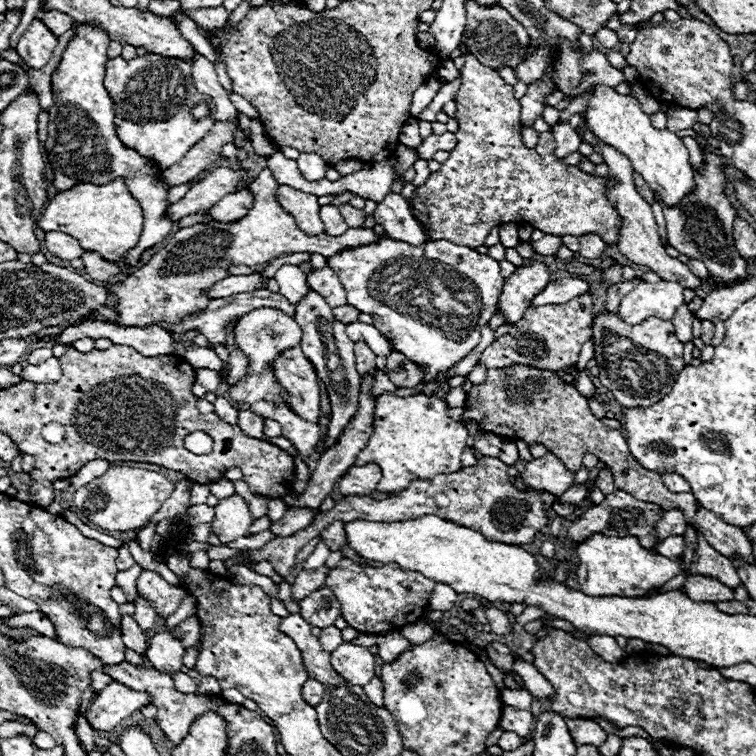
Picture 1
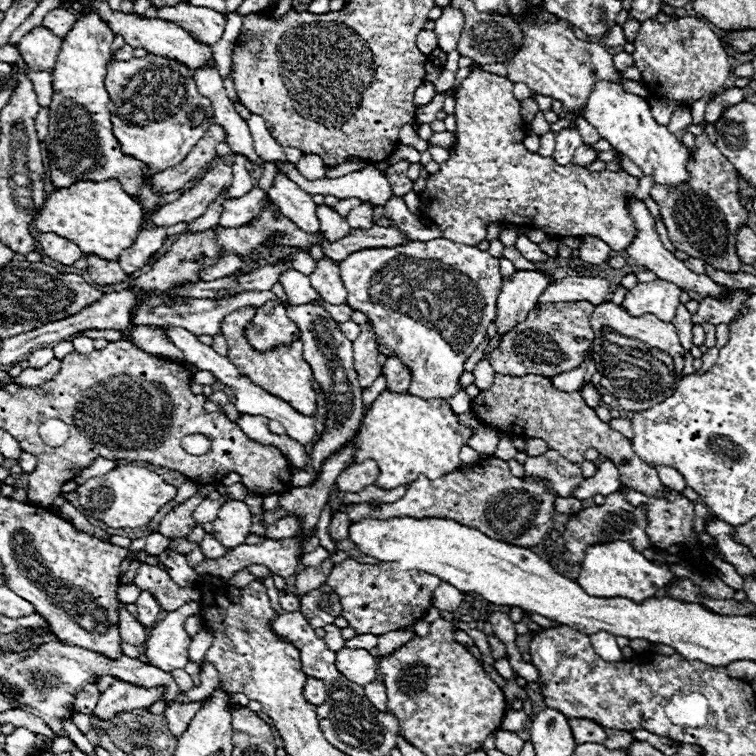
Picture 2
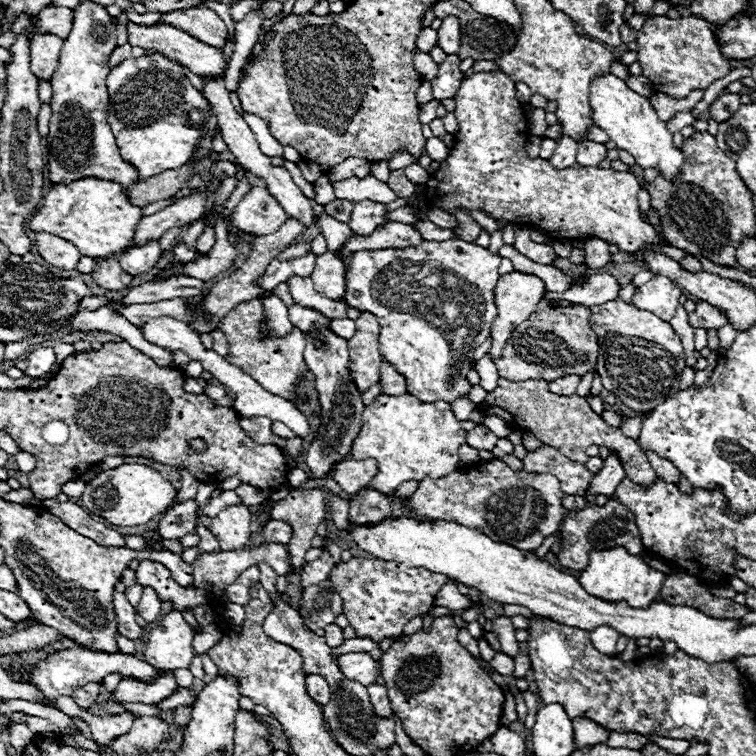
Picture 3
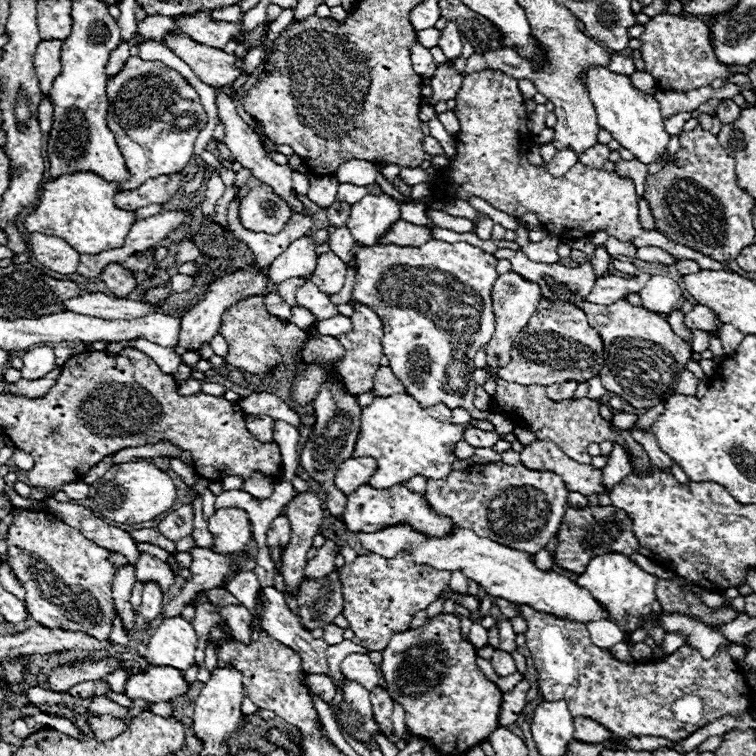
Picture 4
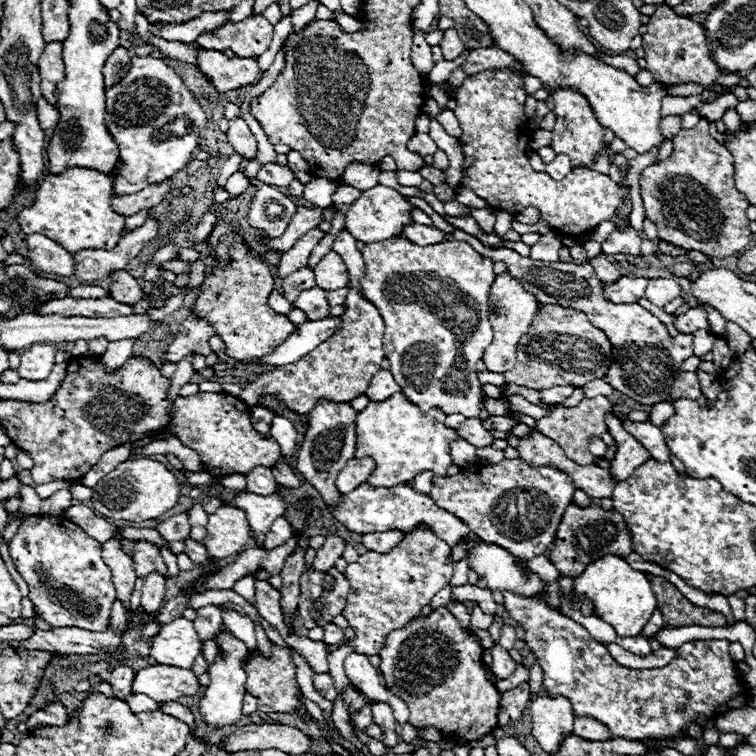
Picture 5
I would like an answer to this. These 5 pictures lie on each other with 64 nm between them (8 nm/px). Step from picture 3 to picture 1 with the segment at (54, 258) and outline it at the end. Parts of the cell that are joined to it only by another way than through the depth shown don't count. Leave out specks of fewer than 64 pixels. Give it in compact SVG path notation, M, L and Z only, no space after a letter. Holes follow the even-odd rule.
M46 232L46 240L44 240L44 246L58 258L62 260L74 260L74 258L80 258L82 256L82 246L76 238L70 238L68 234L62 234L62 232Z

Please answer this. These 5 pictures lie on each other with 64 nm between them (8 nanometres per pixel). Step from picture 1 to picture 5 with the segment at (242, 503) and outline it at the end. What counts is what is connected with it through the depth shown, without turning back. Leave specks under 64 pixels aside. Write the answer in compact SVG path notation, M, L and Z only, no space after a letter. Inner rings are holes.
M220 506L214 514L210 514L206 530L208 536L204 546L208 554L218 560L240 554L252 536L246 512L232 506Z

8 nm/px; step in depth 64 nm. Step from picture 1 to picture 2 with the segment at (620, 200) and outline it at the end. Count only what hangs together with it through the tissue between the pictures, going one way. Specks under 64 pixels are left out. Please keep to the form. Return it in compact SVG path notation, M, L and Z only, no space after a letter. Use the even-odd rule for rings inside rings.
M630 196L626 208L628 208L628 214L630 214L630 218L634 220L634 228L636 228L636 238L634 238L632 244L624 250L626 256L628 256L632 262L636 262L636 264L640 264L640 266L644 266L644 268L648 268L648 270L652 270L652 272L654 272L658 278L662 278L662 280L674 282L674 284L682 286L684 290L694 290L694 292L698 292L698 294L702 294L702 296L718 296L718 294L722 294L722 292L728 290L728 288L724 288L724 286L714 284L706 274L694 274L692 270L686 268L684 262L680 262L672 252L668 252L668 250L662 246L660 236L658 236L658 232L656 232L654 218L652 218L650 210L646 208L646 204L644 204L642 200L638 200L636 196Z

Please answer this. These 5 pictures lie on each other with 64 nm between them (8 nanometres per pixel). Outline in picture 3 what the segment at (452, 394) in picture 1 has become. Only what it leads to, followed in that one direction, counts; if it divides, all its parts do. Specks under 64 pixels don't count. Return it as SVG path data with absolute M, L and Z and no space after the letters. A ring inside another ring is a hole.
M458 398L458 400L452 402L452 410L454 410L454 416L456 416L458 420L466 420L468 414L470 414L474 408L476 408L476 406L474 406L474 402L472 402L470 398Z

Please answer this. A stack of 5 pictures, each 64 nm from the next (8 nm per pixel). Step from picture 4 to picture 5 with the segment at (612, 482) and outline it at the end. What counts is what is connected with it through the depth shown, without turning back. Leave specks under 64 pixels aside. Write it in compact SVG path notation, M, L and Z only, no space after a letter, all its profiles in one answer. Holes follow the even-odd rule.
M606 412L606 424L610 434L616 440L616 454L610 464L610 476L616 482L620 482L620 480L626 480L640 464L648 462L650 454L622 428L620 418L614 416L612 412Z

